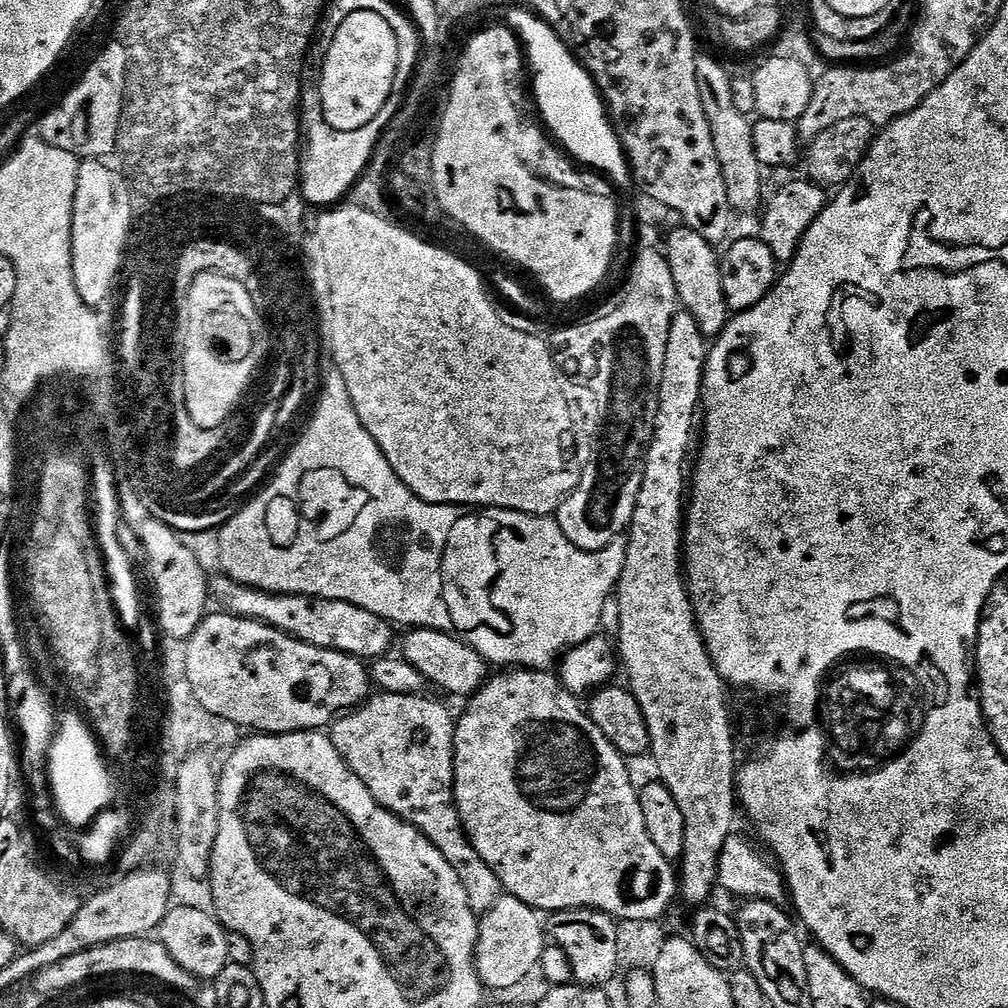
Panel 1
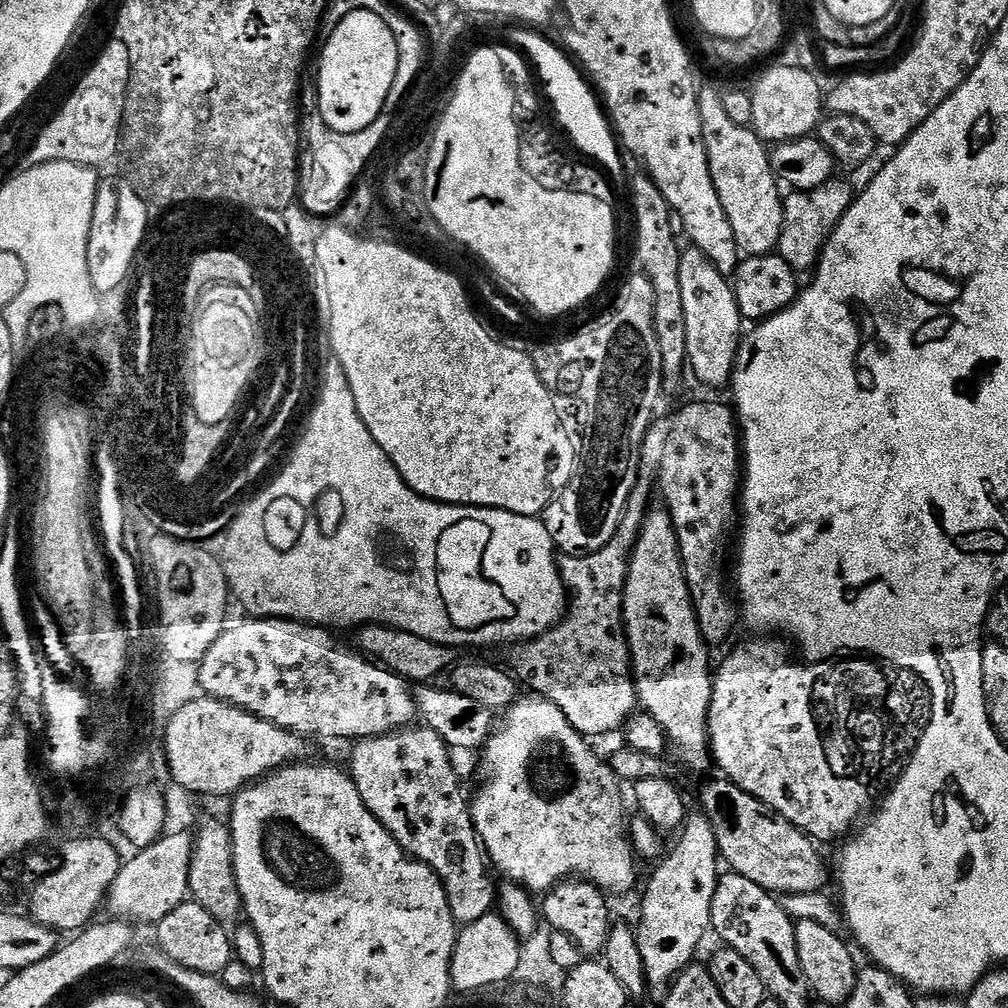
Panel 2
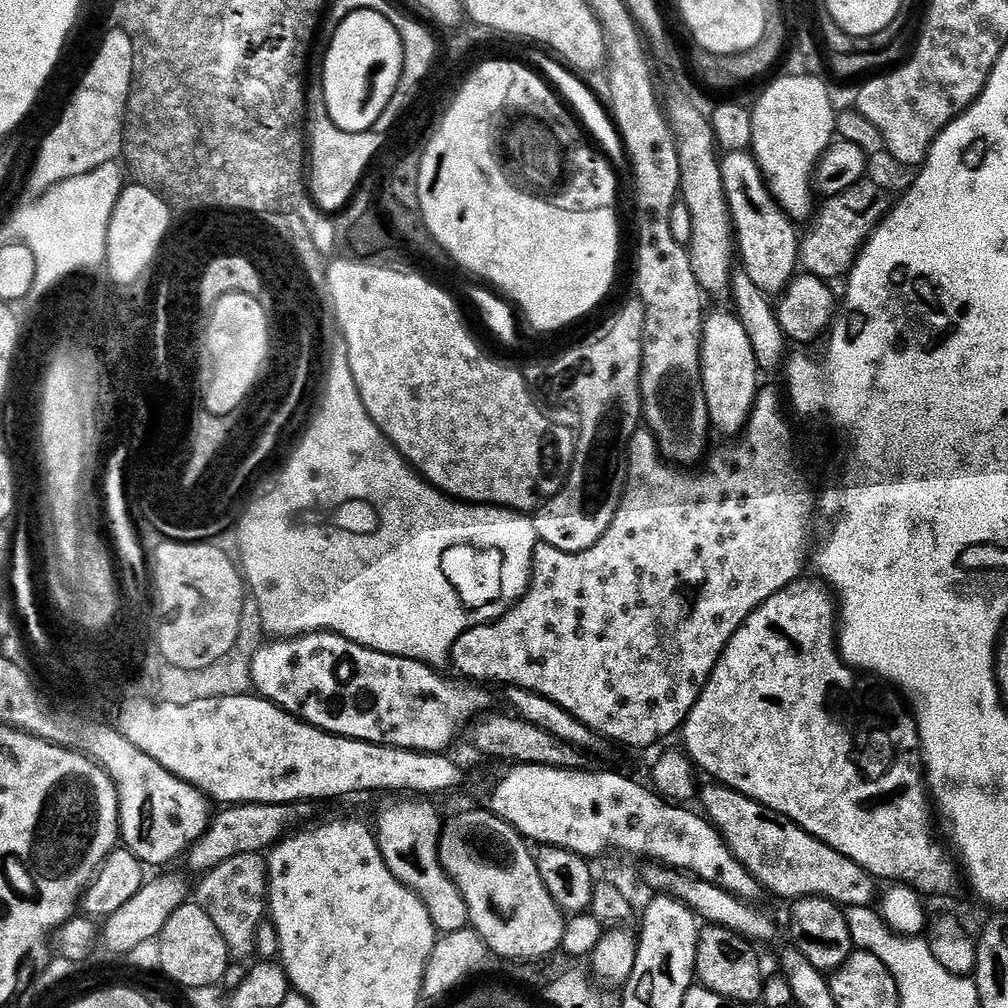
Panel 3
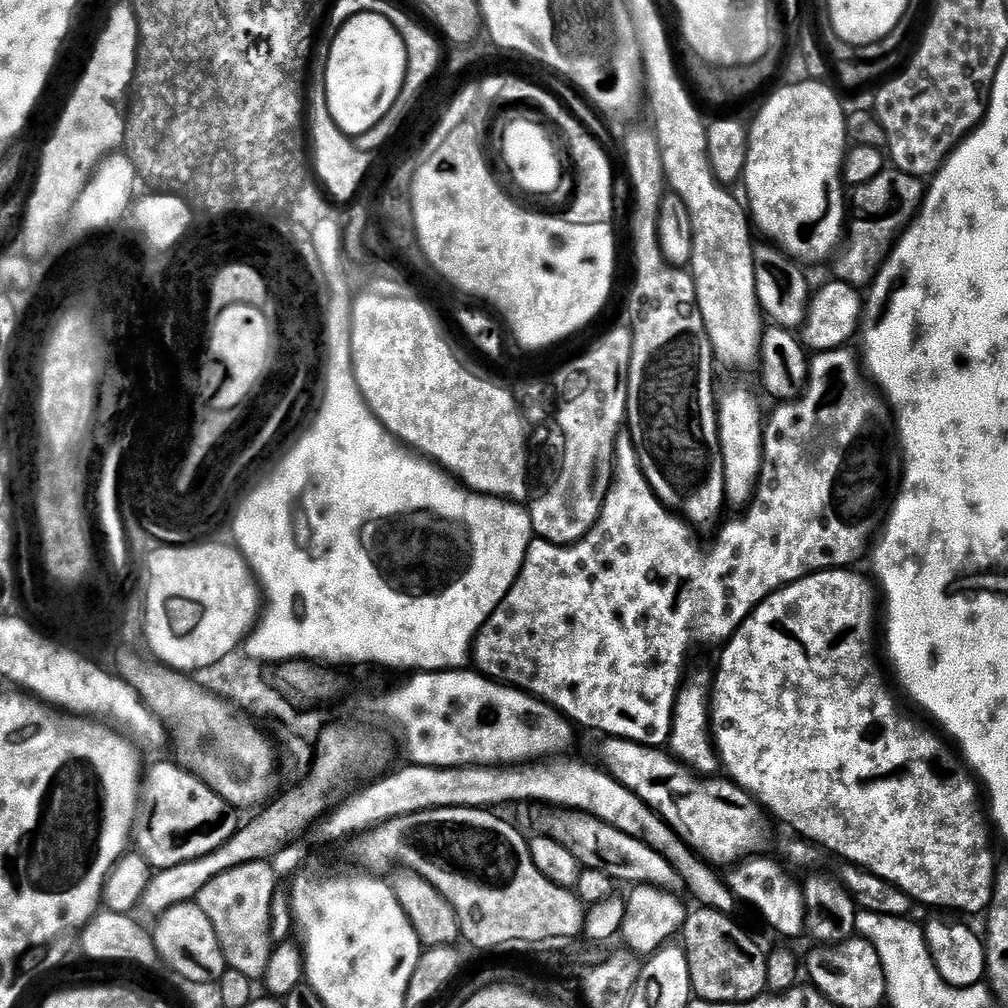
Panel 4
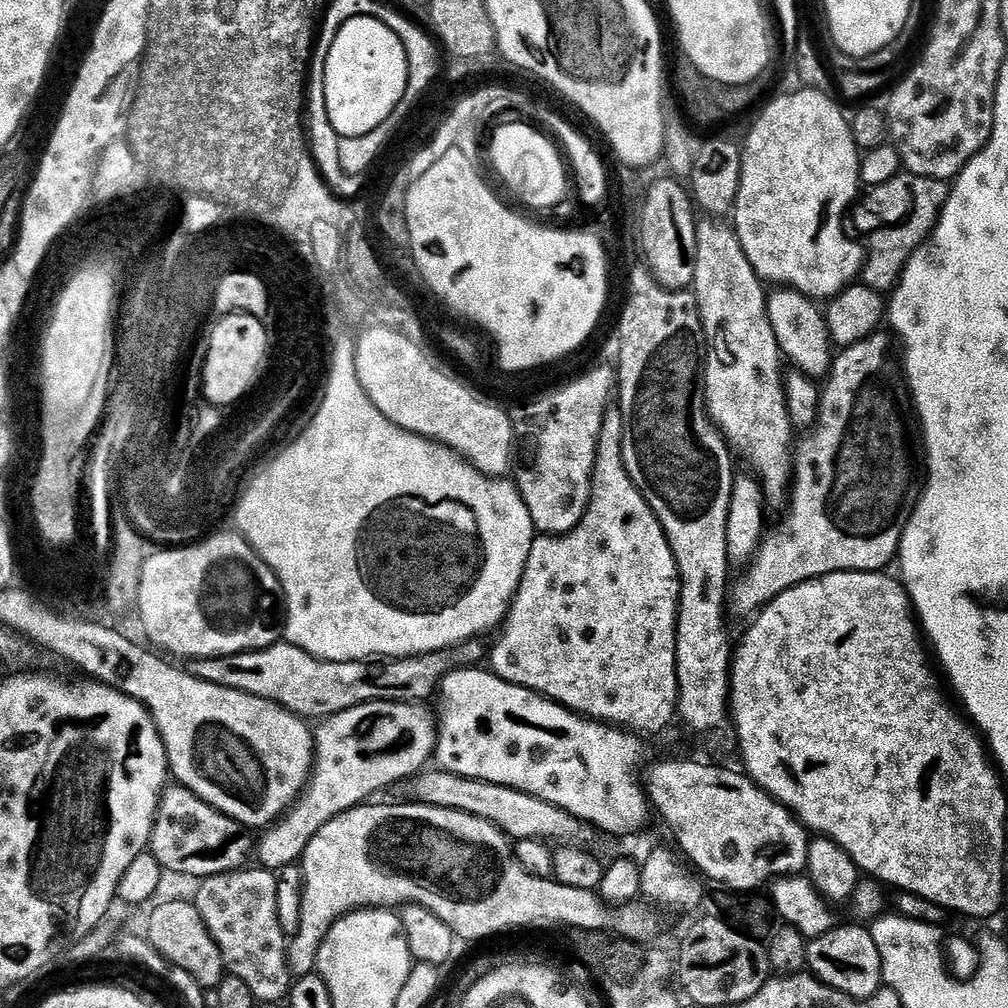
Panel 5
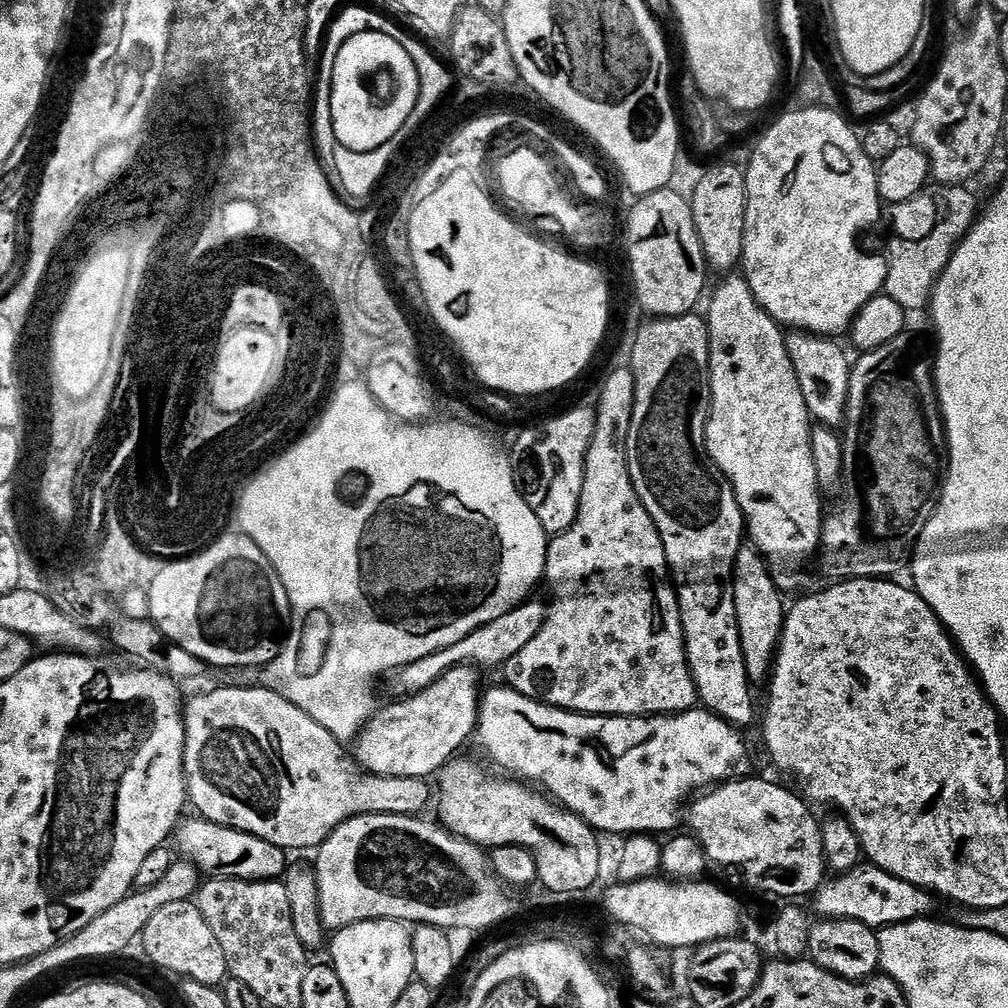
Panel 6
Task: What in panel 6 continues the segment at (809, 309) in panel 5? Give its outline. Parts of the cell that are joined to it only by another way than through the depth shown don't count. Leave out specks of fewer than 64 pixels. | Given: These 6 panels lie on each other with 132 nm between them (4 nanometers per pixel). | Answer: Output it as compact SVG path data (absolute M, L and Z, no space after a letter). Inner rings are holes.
M803 330L789 331L784 338L784 345L790 354L794 374L798 374L798 386L802 386L802 398L806 398L811 419L829 426L839 425L843 421L844 407L848 404L850 359L836 342L835 339Z

